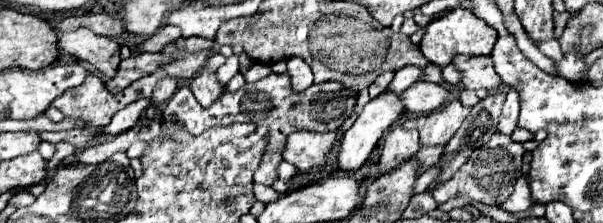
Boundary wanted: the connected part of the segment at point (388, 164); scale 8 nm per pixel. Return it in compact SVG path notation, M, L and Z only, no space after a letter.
M402 126L392 128L386 134L384 150L378 160L378 174L386 174L386 172L396 170L396 166L412 160L418 150L420 150L420 142L418 142L416 130L406 130Z

